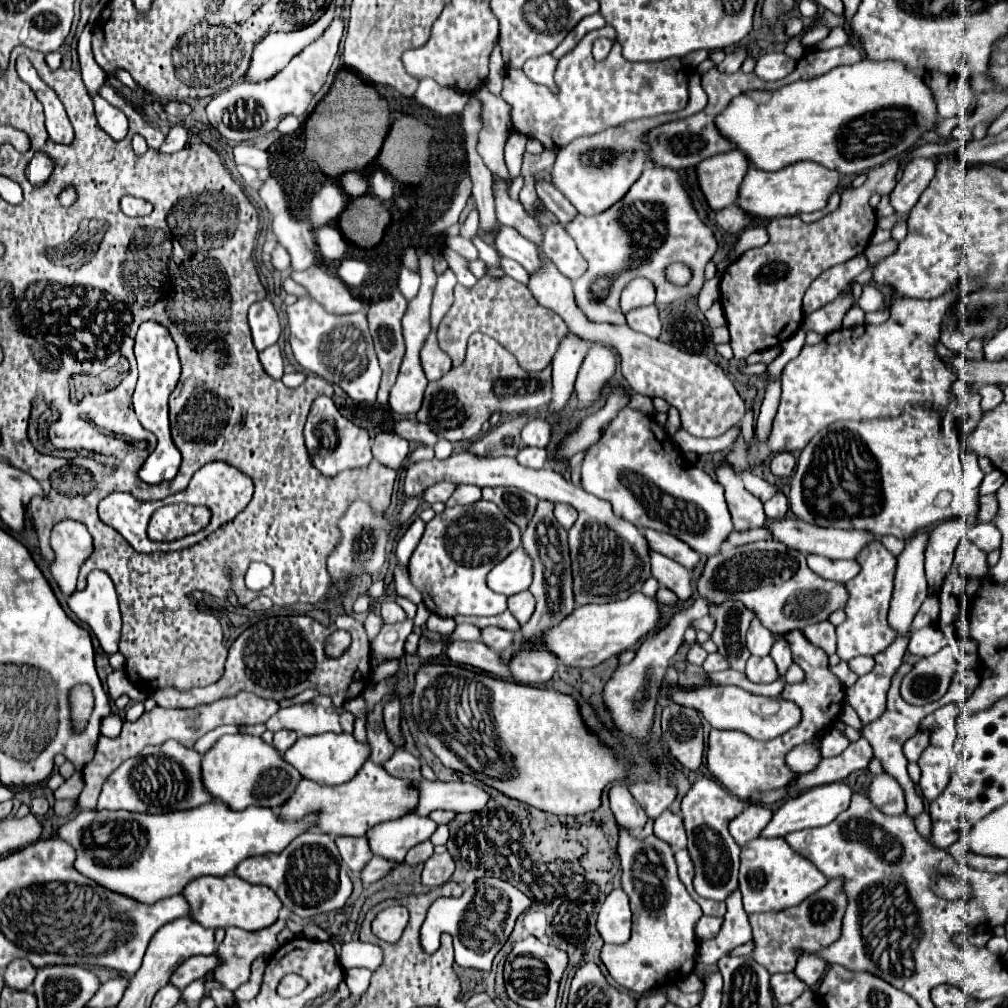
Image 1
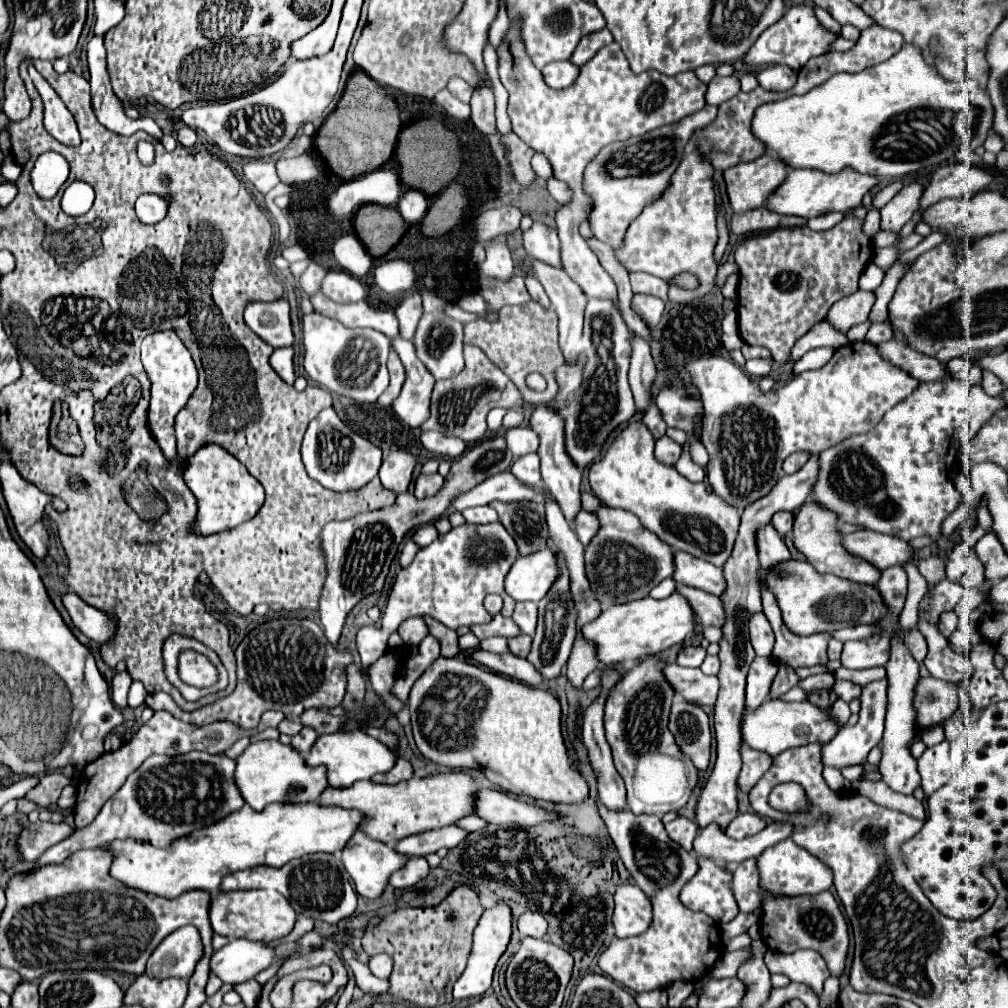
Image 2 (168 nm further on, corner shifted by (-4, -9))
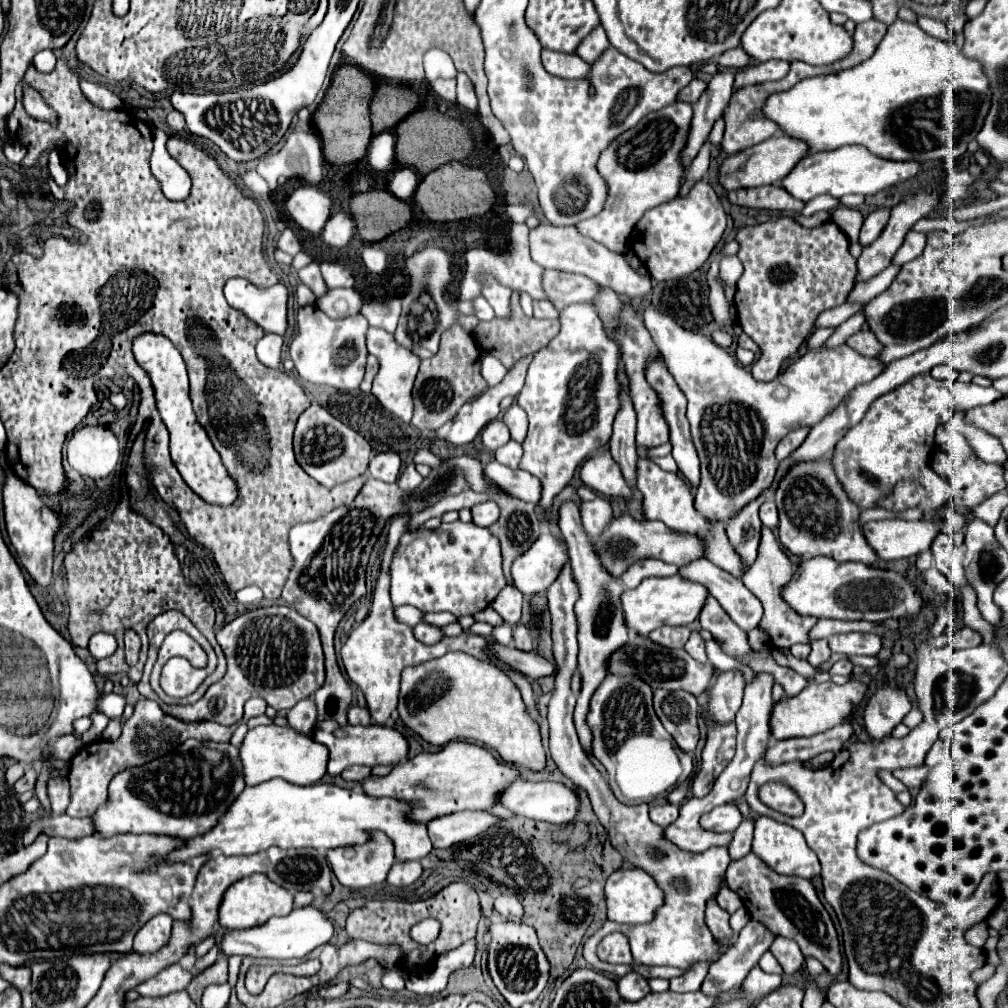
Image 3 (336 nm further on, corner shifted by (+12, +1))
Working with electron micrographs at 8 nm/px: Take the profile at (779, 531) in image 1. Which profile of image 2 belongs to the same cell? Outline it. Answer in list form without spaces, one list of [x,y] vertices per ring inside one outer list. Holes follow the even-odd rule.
[[[862,530],[844,536],[846,548],[868,560],[880,570],[886,570],[888,566],[904,566],[914,556],[914,550],[908,542],[902,538],[892,538],[890,534],[880,534],[872,530]]]

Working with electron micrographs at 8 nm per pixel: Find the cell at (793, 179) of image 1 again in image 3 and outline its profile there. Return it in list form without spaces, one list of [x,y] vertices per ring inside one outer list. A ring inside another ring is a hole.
[[[844,146],[832,152],[820,152],[820,154],[808,154],[792,168],[792,172],[780,180],[780,188],[784,188],[794,198],[806,202],[818,194],[828,194],[834,198],[842,198],[844,194],[876,194],[888,186],[894,186],[898,182],[904,182],[920,170],[920,164],[916,162],[892,162],[892,160],[880,160],[872,156],[870,152],[864,152],[864,148],[856,146]]]

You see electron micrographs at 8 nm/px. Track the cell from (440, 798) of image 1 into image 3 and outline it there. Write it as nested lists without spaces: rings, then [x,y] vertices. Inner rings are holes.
[[[514,780],[498,796],[498,804],[516,816],[544,820],[552,824],[570,822],[576,816],[576,794],[558,782]]]

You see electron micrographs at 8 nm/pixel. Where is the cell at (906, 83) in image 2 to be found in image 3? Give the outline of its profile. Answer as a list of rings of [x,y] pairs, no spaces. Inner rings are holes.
[[[896,20],[888,26],[884,40],[870,60],[836,74],[804,78],[786,92],[770,94],[762,106],[762,114],[772,120],[782,134],[806,142],[810,154],[856,144],[878,158],[916,160],[924,164],[932,160],[954,160],[966,152],[968,142],[974,140],[982,128],[990,108],[990,96],[980,62],[966,58],[954,44],[928,36],[916,24]]]

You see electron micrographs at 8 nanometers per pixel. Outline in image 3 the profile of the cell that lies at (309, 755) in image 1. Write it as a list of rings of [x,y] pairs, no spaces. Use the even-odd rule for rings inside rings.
[[[324,720],[320,726],[314,728],[312,740],[324,744],[330,750],[328,760],[328,774],[338,776],[344,768],[352,764],[364,764],[364,766],[378,766],[378,764],[398,764],[408,754],[408,742],[400,732],[396,732],[390,726],[340,726],[336,720]]]

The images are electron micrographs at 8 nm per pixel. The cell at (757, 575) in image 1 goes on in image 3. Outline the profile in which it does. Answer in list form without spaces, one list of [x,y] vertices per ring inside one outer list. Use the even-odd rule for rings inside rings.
[[[832,558],[802,560],[792,580],[780,592],[782,600],[798,616],[814,618],[840,618],[840,620],[872,620],[882,622],[888,618],[910,618],[920,612],[922,600],[914,588],[896,572],[878,570],[860,562],[836,562]]]

